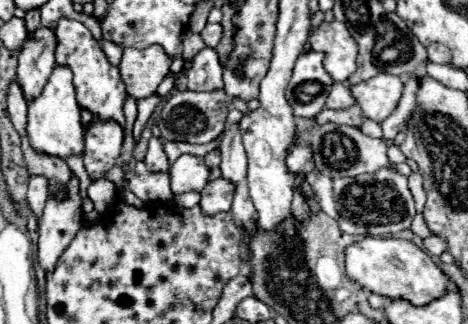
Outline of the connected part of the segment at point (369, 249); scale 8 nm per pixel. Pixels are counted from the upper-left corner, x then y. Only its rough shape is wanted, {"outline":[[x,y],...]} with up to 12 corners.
{"outline":[[400,238],[346,248],[350,280],[426,306],[448,292],[428,252]]}

